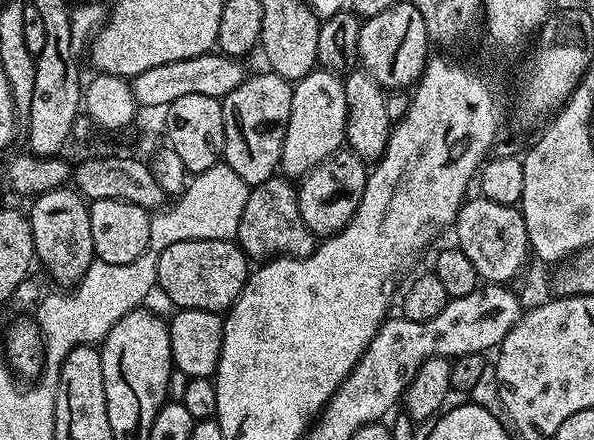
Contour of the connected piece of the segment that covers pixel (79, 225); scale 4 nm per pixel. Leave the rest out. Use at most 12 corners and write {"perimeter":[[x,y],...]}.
{"perimeter":[[65,186],[27,218],[35,257],[62,288],[96,260],[87,201]]}

